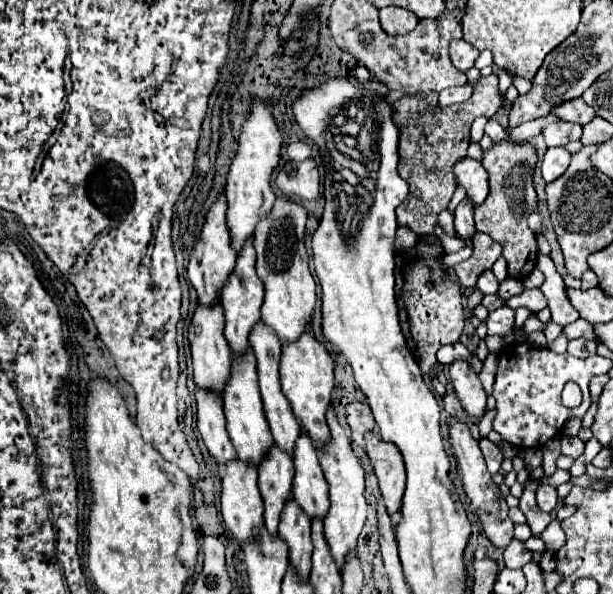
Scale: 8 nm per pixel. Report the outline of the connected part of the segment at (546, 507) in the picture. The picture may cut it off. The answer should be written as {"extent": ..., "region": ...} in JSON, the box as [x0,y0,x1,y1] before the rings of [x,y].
{"extent":[537,484,559,512],"region":[[[541,484],[537,488],[537,506],[543,510],[543,512],[553,512],[559,504],[559,496],[557,496],[557,490],[555,486],[547,486],[547,484]]]}

